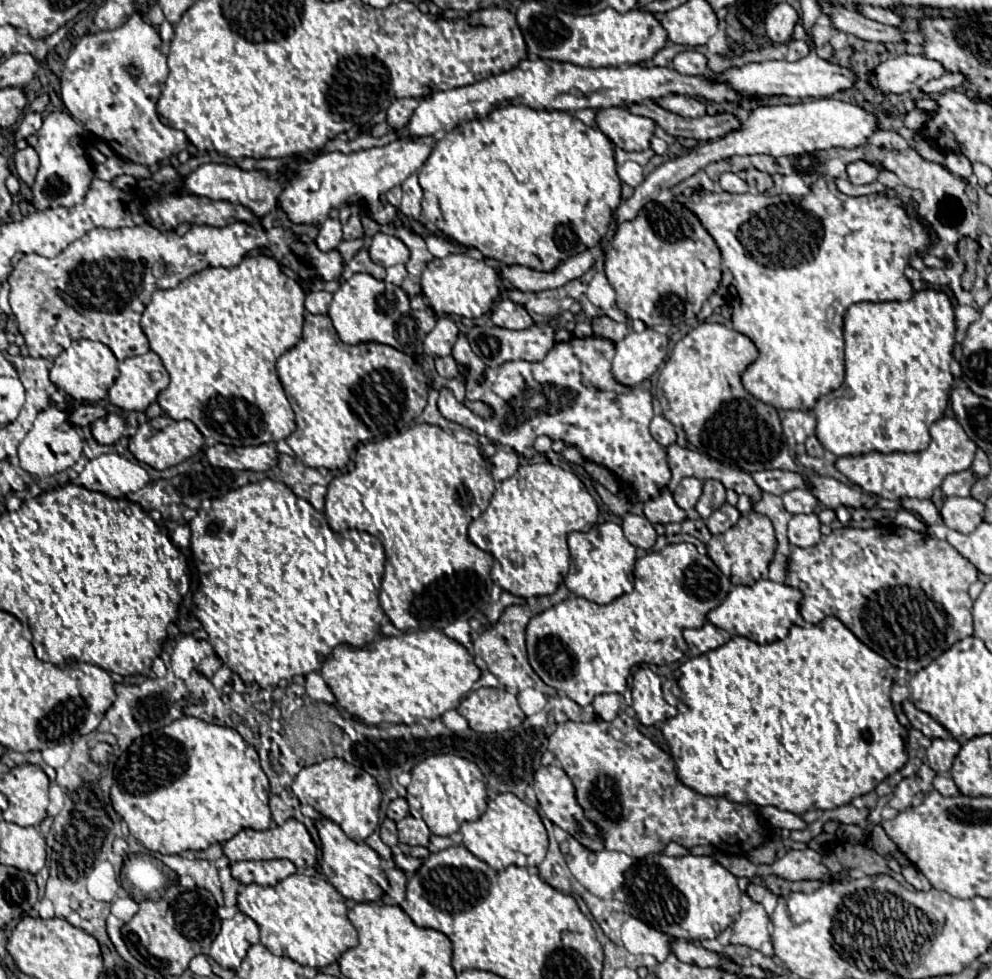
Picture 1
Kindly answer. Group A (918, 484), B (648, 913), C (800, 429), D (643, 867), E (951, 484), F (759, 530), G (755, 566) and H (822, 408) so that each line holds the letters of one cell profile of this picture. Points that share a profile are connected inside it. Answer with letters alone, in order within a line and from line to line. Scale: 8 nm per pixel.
A
B D
C
E
F G
H

